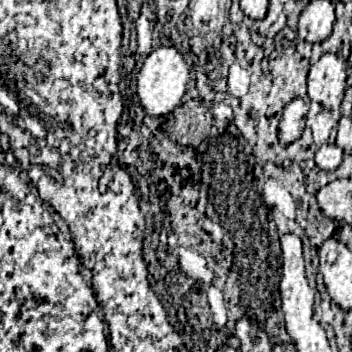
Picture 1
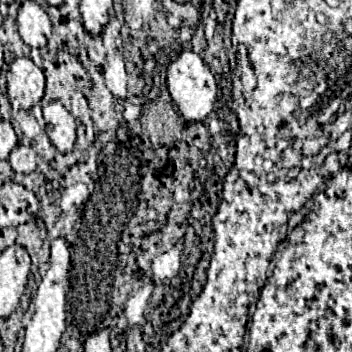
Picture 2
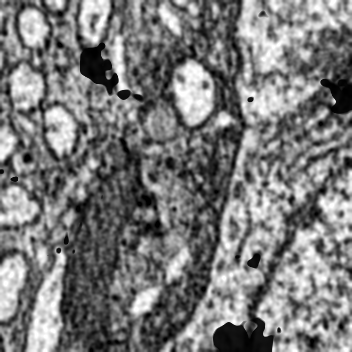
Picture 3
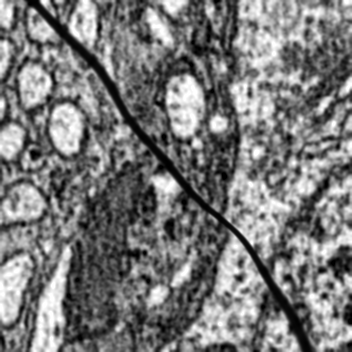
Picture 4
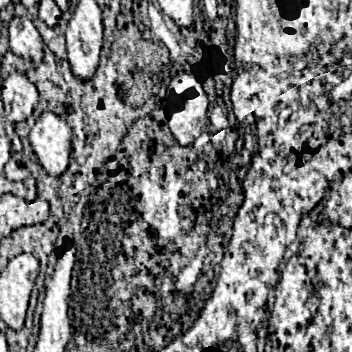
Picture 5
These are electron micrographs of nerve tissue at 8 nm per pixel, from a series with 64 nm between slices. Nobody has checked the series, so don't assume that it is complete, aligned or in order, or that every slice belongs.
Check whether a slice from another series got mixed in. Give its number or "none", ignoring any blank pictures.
none

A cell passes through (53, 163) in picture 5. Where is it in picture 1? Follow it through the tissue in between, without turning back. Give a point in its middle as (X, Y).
(291, 124)

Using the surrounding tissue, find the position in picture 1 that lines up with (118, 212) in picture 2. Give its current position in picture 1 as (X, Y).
(233, 212)

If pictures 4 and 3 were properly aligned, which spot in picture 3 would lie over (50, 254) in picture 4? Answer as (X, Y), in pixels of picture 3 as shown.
(44, 258)

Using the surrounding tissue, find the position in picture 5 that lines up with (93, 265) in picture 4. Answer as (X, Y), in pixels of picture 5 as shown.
(94, 266)

